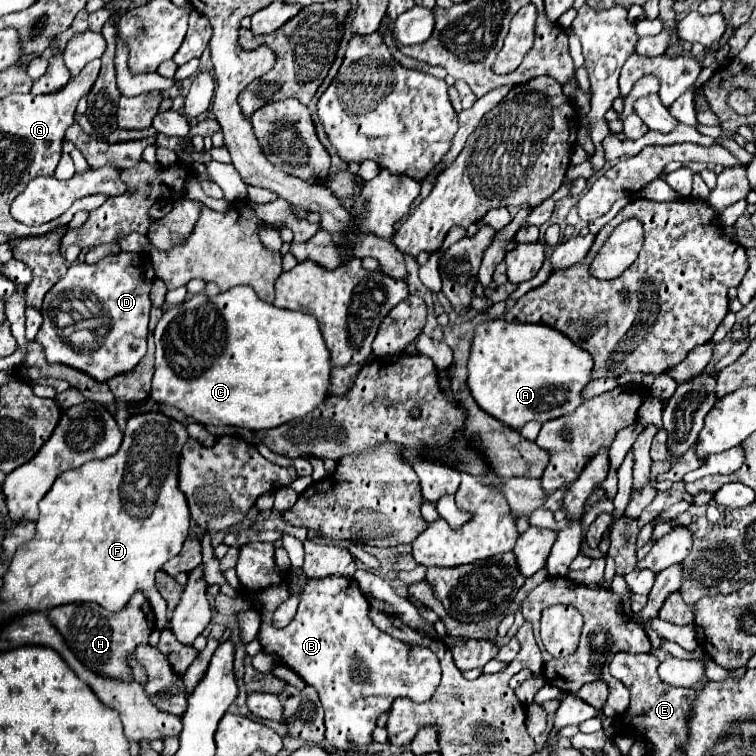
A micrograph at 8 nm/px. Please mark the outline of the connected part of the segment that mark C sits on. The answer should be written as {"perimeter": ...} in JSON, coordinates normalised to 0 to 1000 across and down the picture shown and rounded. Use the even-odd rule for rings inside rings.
{"perimeter":[[[317,377],[317,380],[310,380],[310,382],[304,382],[299,388],[291,388],[291,390],[283,390],[283,393],[262,388],[251,398],[238,401],[238,403],[233,403],[228,409],[220,409],[214,422],[206,430],[204,451],[206,451],[206,470],[214,472],[214,475],[206,475],[204,530],[235,538],[238,544],[243,544],[246,549],[257,552],[267,562],[307,562],[307,565],[320,565],[320,567],[331,567],[331,570],[360,567],[360,565],[368,565],[373,560],[381,560],[381,557],[386,557],[392,552],[399,552],[399,549],[410,546],[413,541],[418,541],[431,528],[431,515],[434,515],[434,507],[437,507],[437,467],[434,467],[431,454],[426,448],[421,425],[407,414],[368,409],[368,406],[362,406],[357,401],[344,398],[344,393],[333,385],[333,380]]]}

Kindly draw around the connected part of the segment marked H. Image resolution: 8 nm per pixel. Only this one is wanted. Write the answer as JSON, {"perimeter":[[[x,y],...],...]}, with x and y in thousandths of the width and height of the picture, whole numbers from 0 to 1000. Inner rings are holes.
{"perimeter":[[[177,784],[167,803],[156,811],[146,811],[127,798],[95,798],[71,803],[69,808],[63,808],[63,816],[82,837],[98,866],[116,885],[130,893],[161,901],[175,901],[167,869],[175,866],[183,853],[193,853],[196,840],[204,835],[204,811],[188,784]]]}

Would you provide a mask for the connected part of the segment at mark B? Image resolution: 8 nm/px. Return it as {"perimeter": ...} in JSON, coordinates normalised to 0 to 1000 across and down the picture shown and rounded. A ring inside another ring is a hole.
{"perimeter":[[[325,718],[317,724],[312,758],[317,766],[317,779],[323,790],[344,808],[347,824],[341,835],[341,848],[347,853],[349,864],[365,866],[373,880],[386,882],[392,893],[402,898],[405,906],[415,909],[423,919],[423,927],[431,938],[431,980],[450,991],[450,993],[466,993],[476,988],[487,988],[492,983],[492,967],[497,962],[497,951],[505,940],[513,940],[519,927],[524,922],[541,922],[552,930],[566,927],[579,903],[582,903],[582,877],[579,869],[563,858],[563,856],[540,856],[526,845],[519,845],[516,840],[505,837],[487,816],[487,792],[479,787],[471,766],[439,761],[426,766],[405,766],[399,782],[397,782],[397,798],[392,816],[376,829],[365,832],[360,829],[360,811],[362,806],[378,795],[384,787],[384,771],[381,771],[381,755],[370,755],[362,747],[362,718]],[[360,776],[357,790],[347,790],[347,784]]]}

